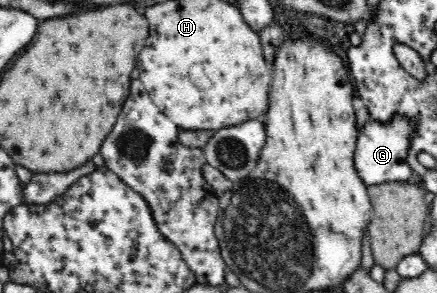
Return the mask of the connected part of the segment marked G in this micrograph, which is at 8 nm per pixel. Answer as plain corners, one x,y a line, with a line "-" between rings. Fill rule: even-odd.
398,114
386,122
371,119
359,129
355,150
355,169
364,181
364,184
380,184
390,181
411,180
418,182
407,156
411,140
417,129
417,120

